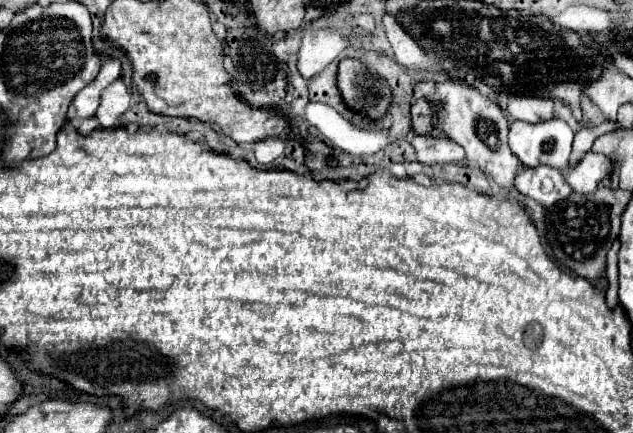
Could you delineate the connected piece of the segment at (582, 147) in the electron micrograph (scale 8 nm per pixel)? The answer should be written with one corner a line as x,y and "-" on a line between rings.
605,123
597,129
581,129
577,135
575,135
575,143
573,143
573,155
571,155
571,161
577,161
581,157
581,153
587,153
593,145
593,141
605,133
605,131
611,131
613,125
611,123

